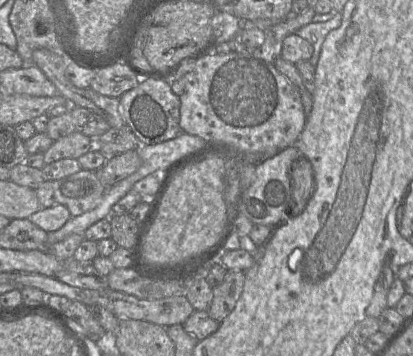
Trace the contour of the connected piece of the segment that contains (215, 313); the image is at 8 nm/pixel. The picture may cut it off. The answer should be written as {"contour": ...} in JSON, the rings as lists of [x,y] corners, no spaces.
{"contour":[[[228,270],[222,283],[213,288],[213,298],[208,308],[211,318],[221,323],[234,309],[241,296],[245,271]]]}

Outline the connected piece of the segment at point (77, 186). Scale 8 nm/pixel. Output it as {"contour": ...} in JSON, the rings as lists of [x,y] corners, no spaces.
{"contour":[[[81,169],[75,174],[60,180],[44,181],[36,190],[36,196],[42,208],[65,206],[70,216],[79,216],[98,204],[105,194],[105,188],[97,177],[97,171]]]}

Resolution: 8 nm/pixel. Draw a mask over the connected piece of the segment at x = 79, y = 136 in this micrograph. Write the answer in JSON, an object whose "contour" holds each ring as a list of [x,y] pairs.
{"contour":[[[75,131],[53,142],[44,153],[44,163],[50,164],[65,158],[78,159],[94,147],[93,139],[90,139],[81,131]]]}

